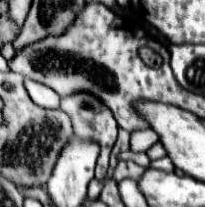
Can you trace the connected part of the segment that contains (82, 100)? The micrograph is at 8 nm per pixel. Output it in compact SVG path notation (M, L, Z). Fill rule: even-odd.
M87 93L63 97L61 109L71 115L77 137L91 139L101 147L97 169L95 169L95 179L103 181L107 175L107 167L109 167L109 153L117 139L115 117L111 117L111 111L107 111L107 107L99 103L99 99Z

